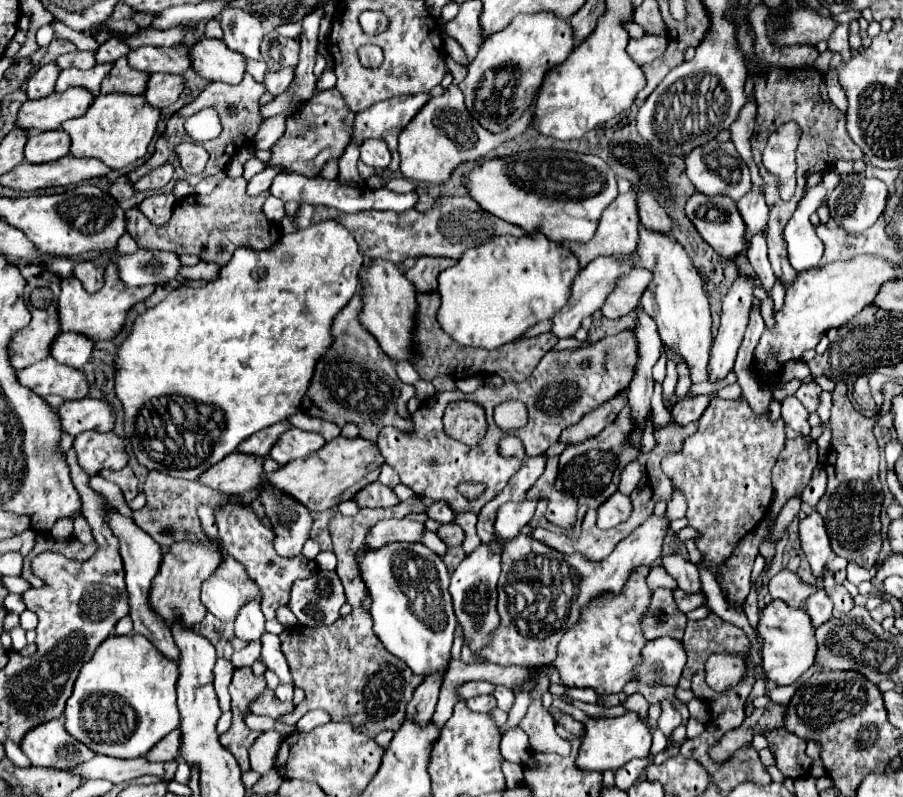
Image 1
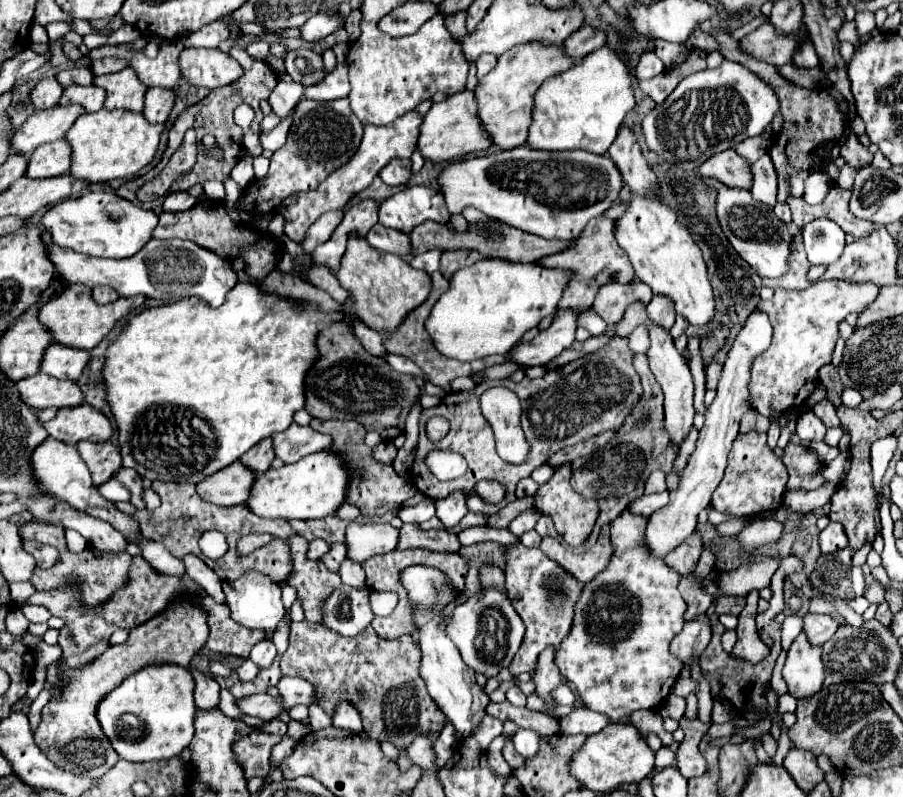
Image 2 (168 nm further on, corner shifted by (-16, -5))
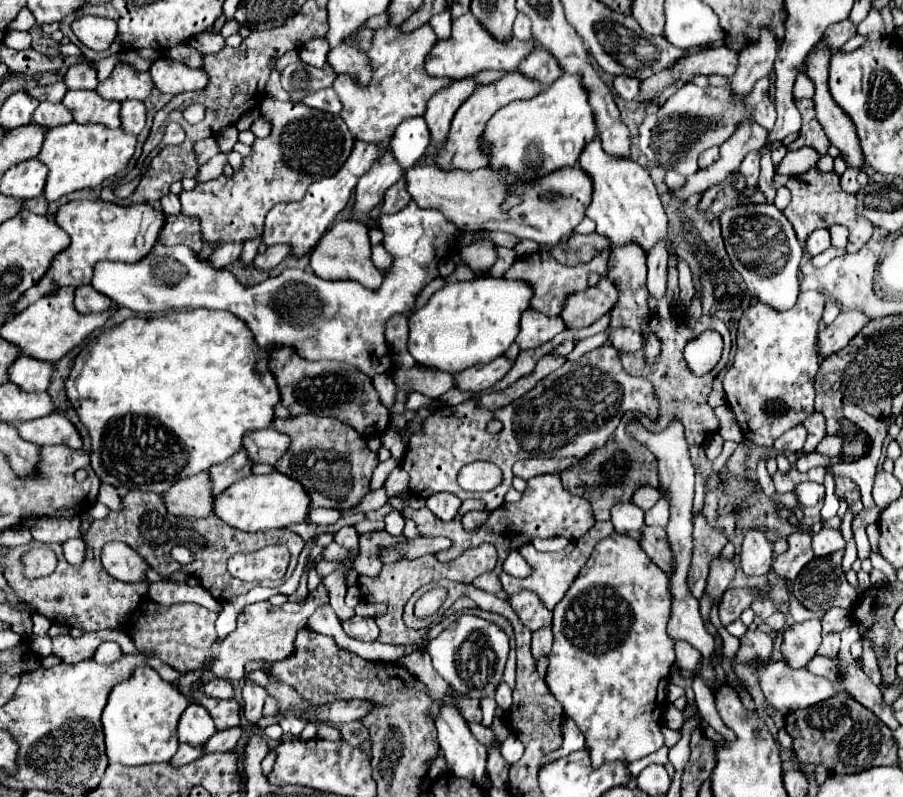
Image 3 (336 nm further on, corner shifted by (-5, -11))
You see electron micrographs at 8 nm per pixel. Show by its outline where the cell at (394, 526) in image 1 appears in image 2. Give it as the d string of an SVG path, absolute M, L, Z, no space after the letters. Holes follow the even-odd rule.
M352 521L346 527L346 557L356 563L364 563L374 555L390 553L396 549L396 543L398 529L388 523Z

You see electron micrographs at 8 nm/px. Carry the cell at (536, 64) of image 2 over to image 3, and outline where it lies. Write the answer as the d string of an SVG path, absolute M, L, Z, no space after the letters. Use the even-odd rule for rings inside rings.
M507 71L501 79L487 83L487 85L477 85L477 89L473 91L473 95L457 109L453 123L451 123L451 131L447 137L445 147L439 151L437 155L437 165L441 169L465 169L465 171L473 171L473 169L481 169L487 167L487 163L491 161L487 149L483 149L481 145L481 137L485 131L487 121L507 103L515 101L515 99L529 99L541 93L541 83L537 79L531 79L527 75L523 75L521 71Z

